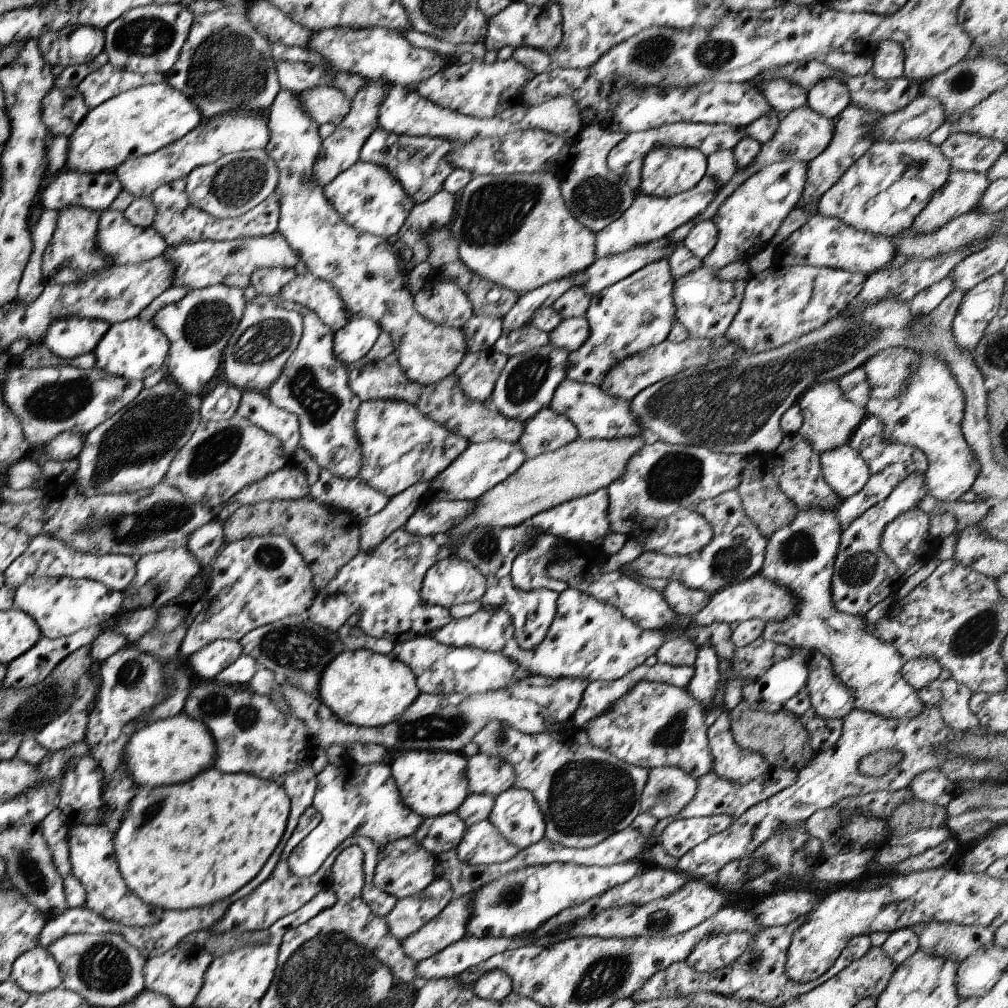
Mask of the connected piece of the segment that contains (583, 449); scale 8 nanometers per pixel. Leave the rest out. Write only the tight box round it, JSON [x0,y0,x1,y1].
[439,435,644,545]

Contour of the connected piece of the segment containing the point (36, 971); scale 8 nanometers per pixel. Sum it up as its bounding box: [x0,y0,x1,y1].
[9,945,63,994]

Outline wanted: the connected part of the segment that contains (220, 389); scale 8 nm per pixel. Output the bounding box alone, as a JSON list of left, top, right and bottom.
[200,382,243,421]

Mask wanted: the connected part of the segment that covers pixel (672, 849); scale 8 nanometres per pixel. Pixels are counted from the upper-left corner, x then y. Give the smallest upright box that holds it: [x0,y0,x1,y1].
[660,814,733,859]

